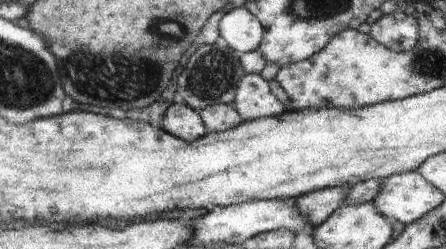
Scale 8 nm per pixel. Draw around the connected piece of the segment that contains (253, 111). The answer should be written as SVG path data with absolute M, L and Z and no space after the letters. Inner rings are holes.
M246 74L240 80L232 105L238 110L243 122L278 117L286 111L261 74Z

